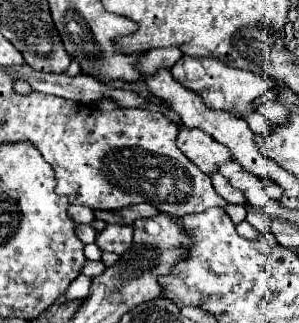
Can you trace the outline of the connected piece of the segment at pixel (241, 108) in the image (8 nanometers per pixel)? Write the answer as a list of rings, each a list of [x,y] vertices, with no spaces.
[[[183,55],[173,67],[171,73],[175,75],[175,79],[195,91],[197,95],[203,97],[205,105],[211,109],[223,109],[223,111],[231,111],[237,117],[245,117],[247,113],[251,113],[251,101],[257,99],[259,95],[263,95],[269,87],[273,87],[273,81],[263,77],[263,75],[255,75],[251,71],[243,71],[243,69],[233,69],[229,65],[225,65],[219,59],[213,57],[187,57]]]

